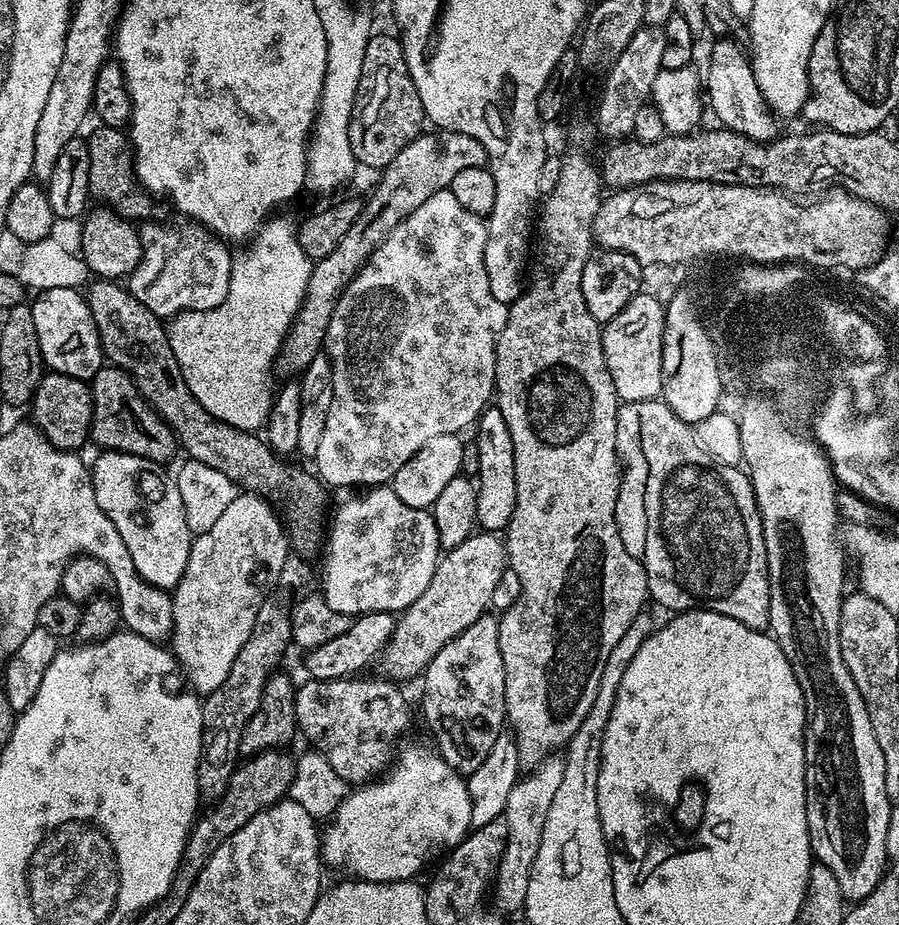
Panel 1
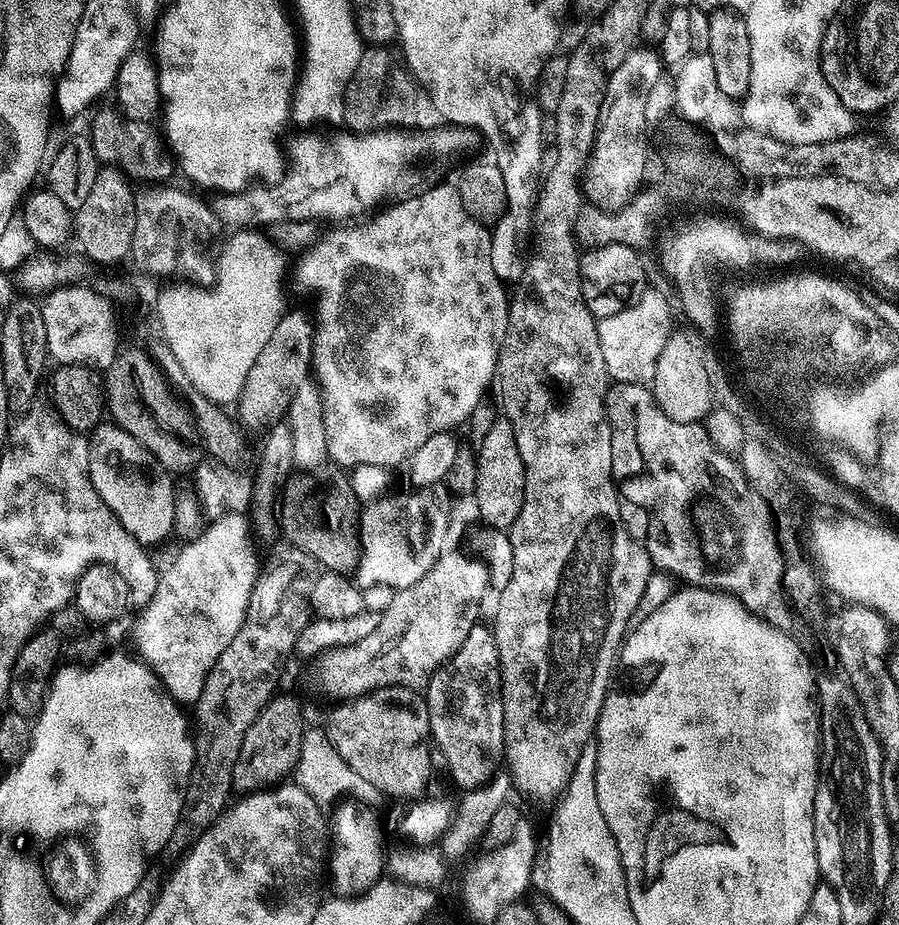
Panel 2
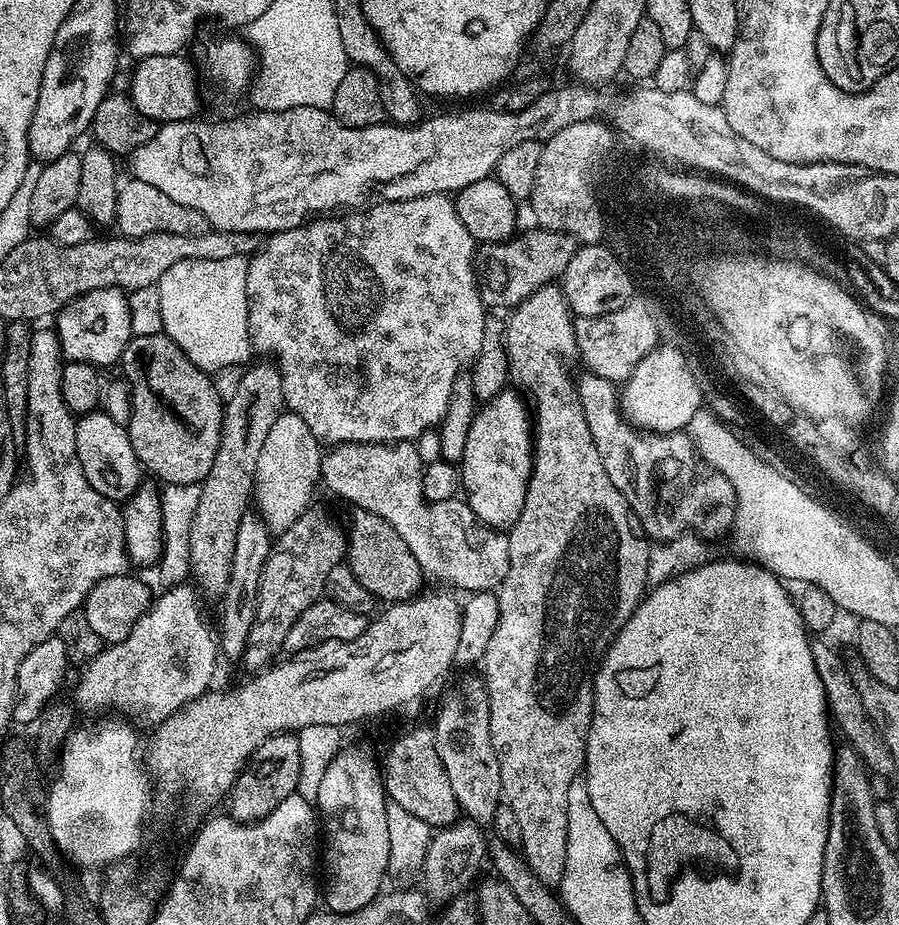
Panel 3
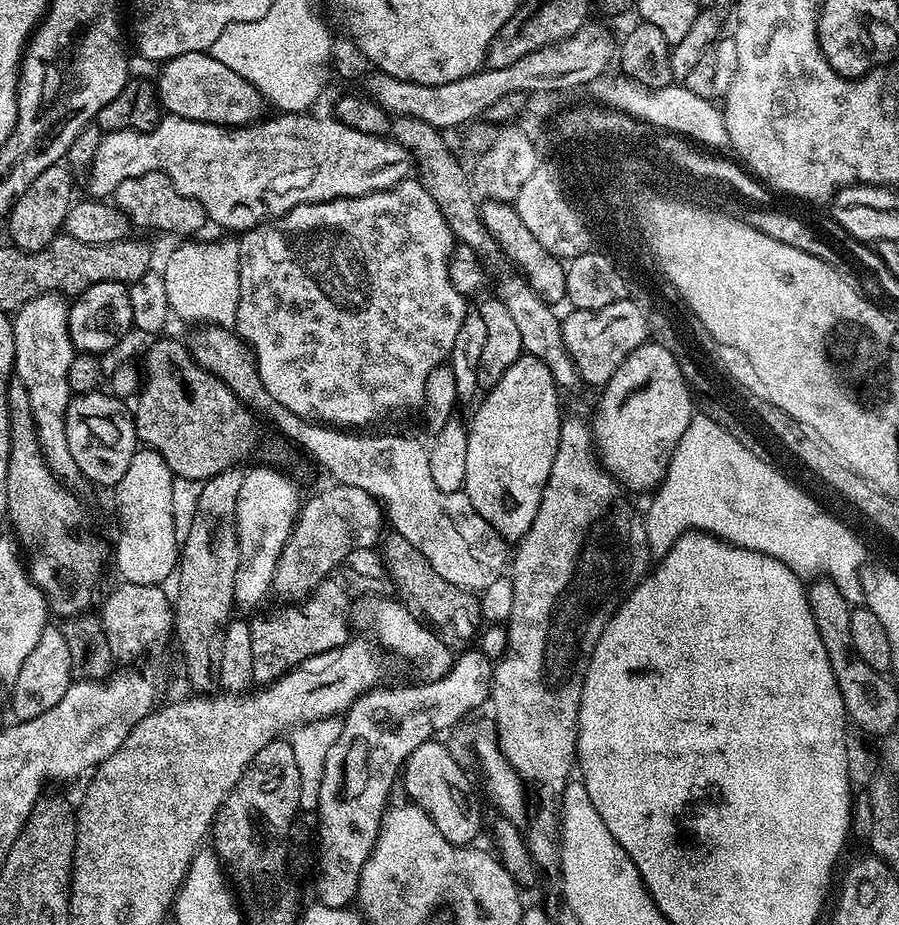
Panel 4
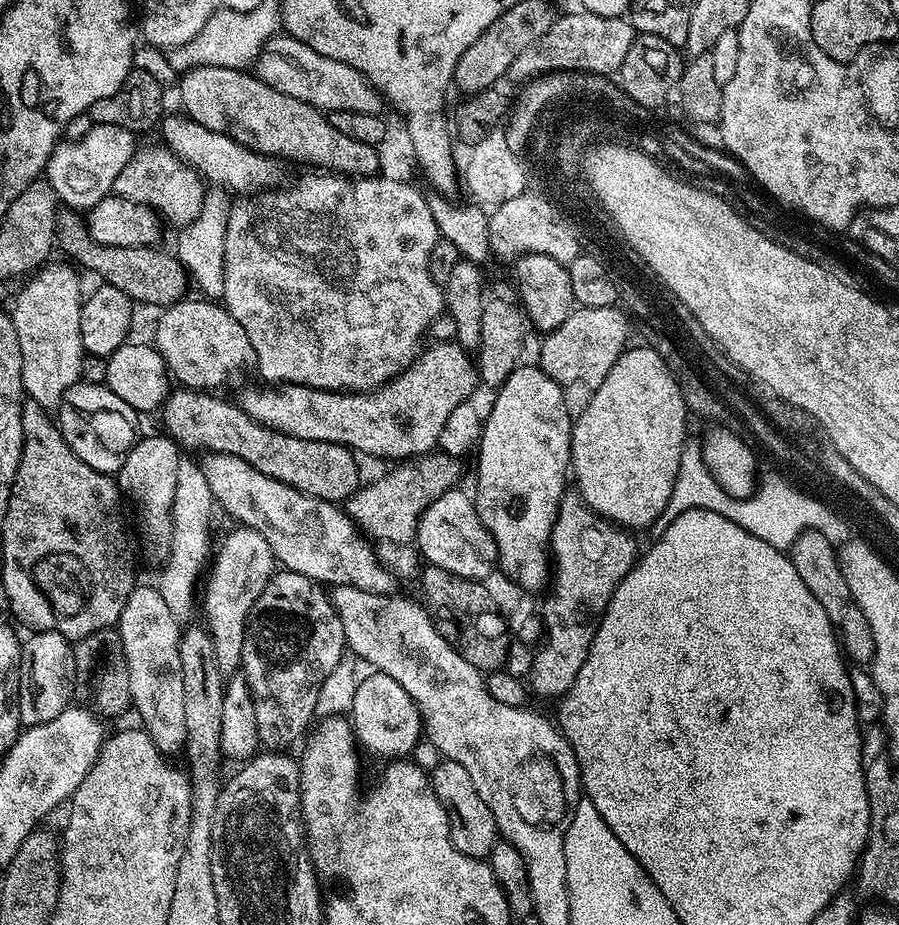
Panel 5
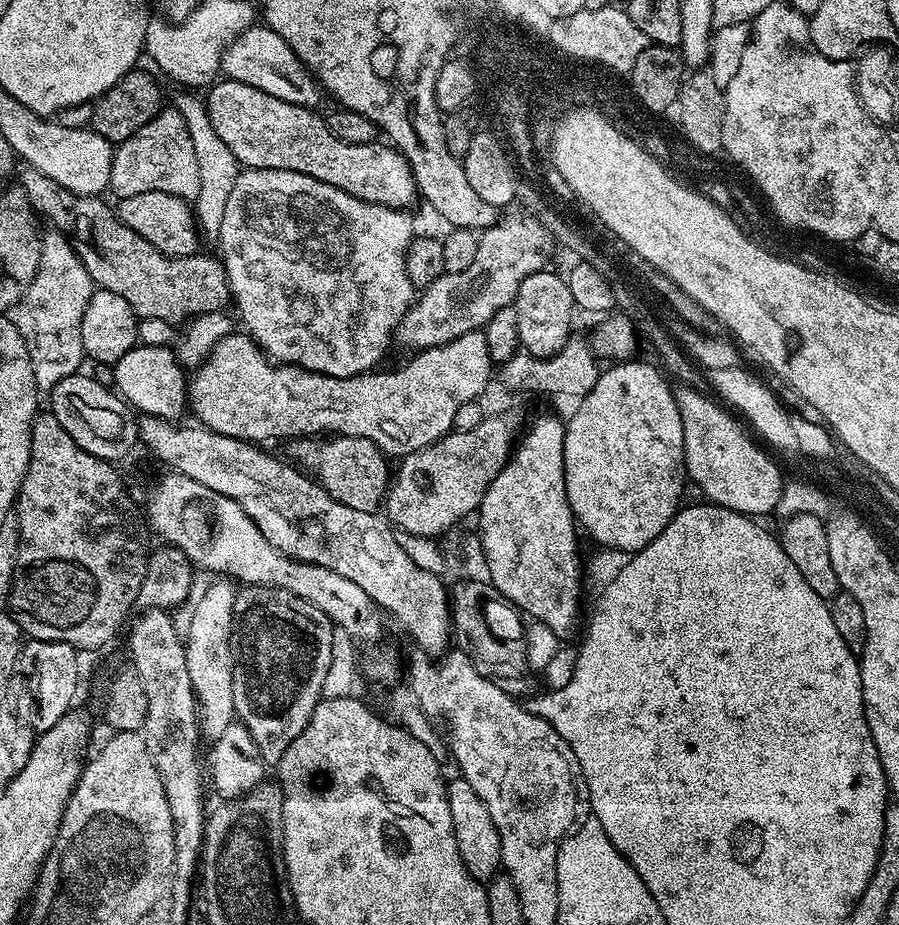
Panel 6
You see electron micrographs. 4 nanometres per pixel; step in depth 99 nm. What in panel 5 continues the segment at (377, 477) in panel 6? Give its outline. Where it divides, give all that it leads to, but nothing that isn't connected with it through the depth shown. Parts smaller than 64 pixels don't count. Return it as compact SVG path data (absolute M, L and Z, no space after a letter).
M177 387L168 393L162 405L164 412L163 431L171 436L181 449L204 448L242 458L254 470L286 482L319 500L333 502L347 501L356 493L356 460L351 448L330 442L314 442L287 436L285 432L275 432L265 424L259 424L250 414L246 414L239 403L223 400L220 394L208 390Z

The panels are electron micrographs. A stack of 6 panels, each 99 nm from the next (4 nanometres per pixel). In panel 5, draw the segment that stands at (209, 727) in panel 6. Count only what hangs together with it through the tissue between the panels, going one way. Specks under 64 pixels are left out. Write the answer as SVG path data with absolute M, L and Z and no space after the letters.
M236 526L221 542L220 549L214 552L213 564L210 568L212 574L208 578L208 590L204 594L203 623L214 642L214 658L218 662L218 670L223 674L232 674L237 671L242 658L244 630L248 626L250 610L274 574L274 557L266 538L262 538L258 530Z

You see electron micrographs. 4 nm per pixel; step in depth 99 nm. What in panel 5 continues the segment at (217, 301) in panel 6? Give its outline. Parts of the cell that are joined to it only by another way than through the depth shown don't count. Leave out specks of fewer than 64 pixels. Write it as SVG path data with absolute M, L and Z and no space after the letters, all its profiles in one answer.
M64 210L56 217L56 244L65 252L69 261L75 262L81 269L89 268L105 284L114 286L125 292L133 302L140 304L160 304L167 306L185 299L187 288L190 288L190 277L184 270L183 264L176 259L171 251L159 252L160 248L153 246L147 248L123 248L122 246L100 245L88 232L85 217L76 210Z

